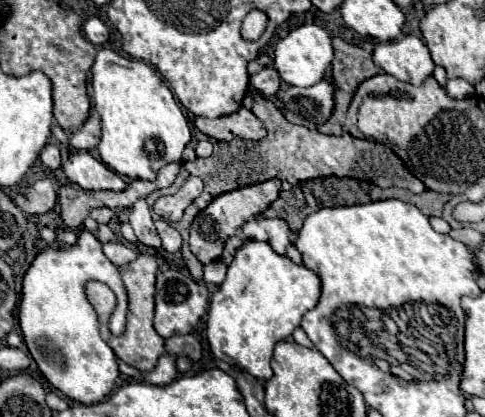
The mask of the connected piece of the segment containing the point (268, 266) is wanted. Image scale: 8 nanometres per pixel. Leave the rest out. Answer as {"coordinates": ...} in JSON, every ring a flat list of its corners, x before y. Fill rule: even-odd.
{"coordinates":[[248,239,234,253,234,261,228,267,226,279,218,285,210,301,206,339,212,353,248,371,258,379,272,377,272,349,278,341,284,341,300,325,300,319,320,299,320,277,314,269,296,265,288,255,280,255,270,243]]}

